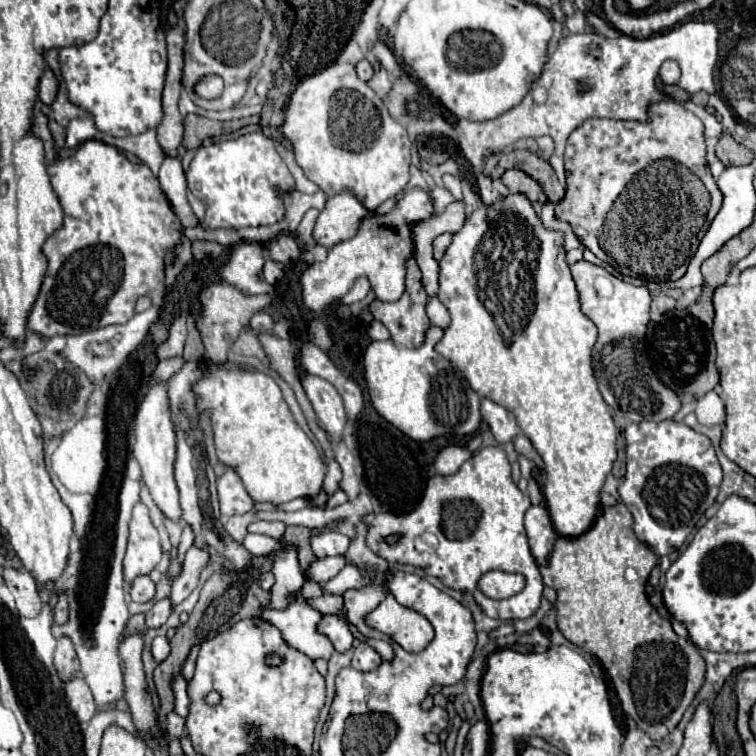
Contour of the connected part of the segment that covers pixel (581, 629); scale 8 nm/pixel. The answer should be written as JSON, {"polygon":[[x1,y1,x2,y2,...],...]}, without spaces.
{"polygon":[[624,504,604,508,594,526,578,538,558,538,550,562,540,568,546,586,552,586,558,594,556,624,566,640,584,648,584,652,596,656,606,668,620,704,628,716,644,730,652,740,662,740,676,728,684,710,692,704,706,674,706,664,696,646,680,636,670,626,668,618,662,618,646,596,646,582,650,570,658,562,658,556,642,544,632,530,632,514]]}

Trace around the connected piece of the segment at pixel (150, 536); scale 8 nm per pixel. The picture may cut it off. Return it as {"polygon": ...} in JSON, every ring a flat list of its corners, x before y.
{"polygon":[[140,502,130,520,128,550,124,558,124,588,130,590,136,576,150,574,162,558,162,546,158,530,152,526,148,508]]}

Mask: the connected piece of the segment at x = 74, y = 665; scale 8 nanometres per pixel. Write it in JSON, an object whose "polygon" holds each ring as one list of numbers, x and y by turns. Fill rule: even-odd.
{"polygon":[[68,636,58,638,58,646,56,646,56,652,54,652,54,668,60,676,60,680,72,678,72,672,78,670,78,658,76,658,72,640]]}

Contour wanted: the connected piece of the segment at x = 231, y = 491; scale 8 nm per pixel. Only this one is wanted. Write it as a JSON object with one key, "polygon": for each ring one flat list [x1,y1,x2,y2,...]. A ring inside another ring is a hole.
{"polygon":[[226,470,224,476,218,480,218,496,222,516,246,514,254,508,254,502,250,500,250,496,246,496,246,490,242,488,242,482,236,472]]}

